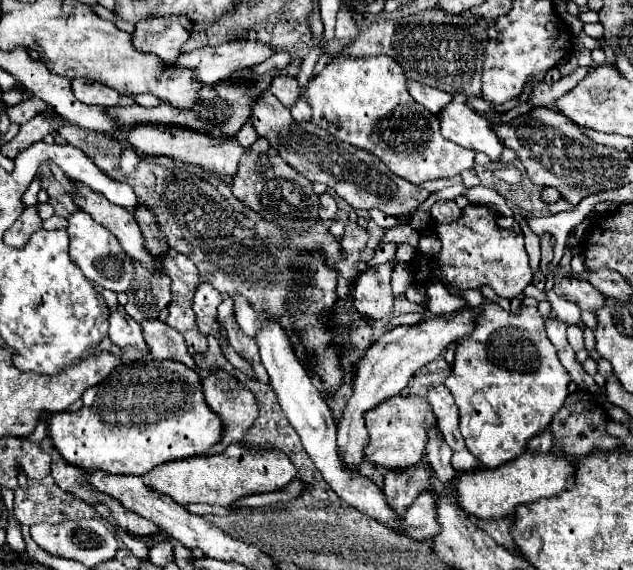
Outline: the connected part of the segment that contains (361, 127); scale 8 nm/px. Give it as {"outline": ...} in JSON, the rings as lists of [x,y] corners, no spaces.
{"outline":[[[386,55],[362,57],[362,59],[336,57],[318,75],[314,75],[314,79],[310,81],[310,87],[306,89],[306,99],[312,107],[312,123],[318,125],[320,129],[326,129],[336,139],[352,143],[358,149],[370,151],[382,163],[386,163],[394,175],[414,185],[422,185],[424,181],[430,181],[430,179],[450,179],[470,169],[474,165],[476,153],[464,147],[458,147],[456,143],[450,143],[448,139],[442,139],[438,117],[426,111],[420,103],[412,99],[412,95],[406,91],[406,83],[408,83],[408,77],[404,69]]]}

